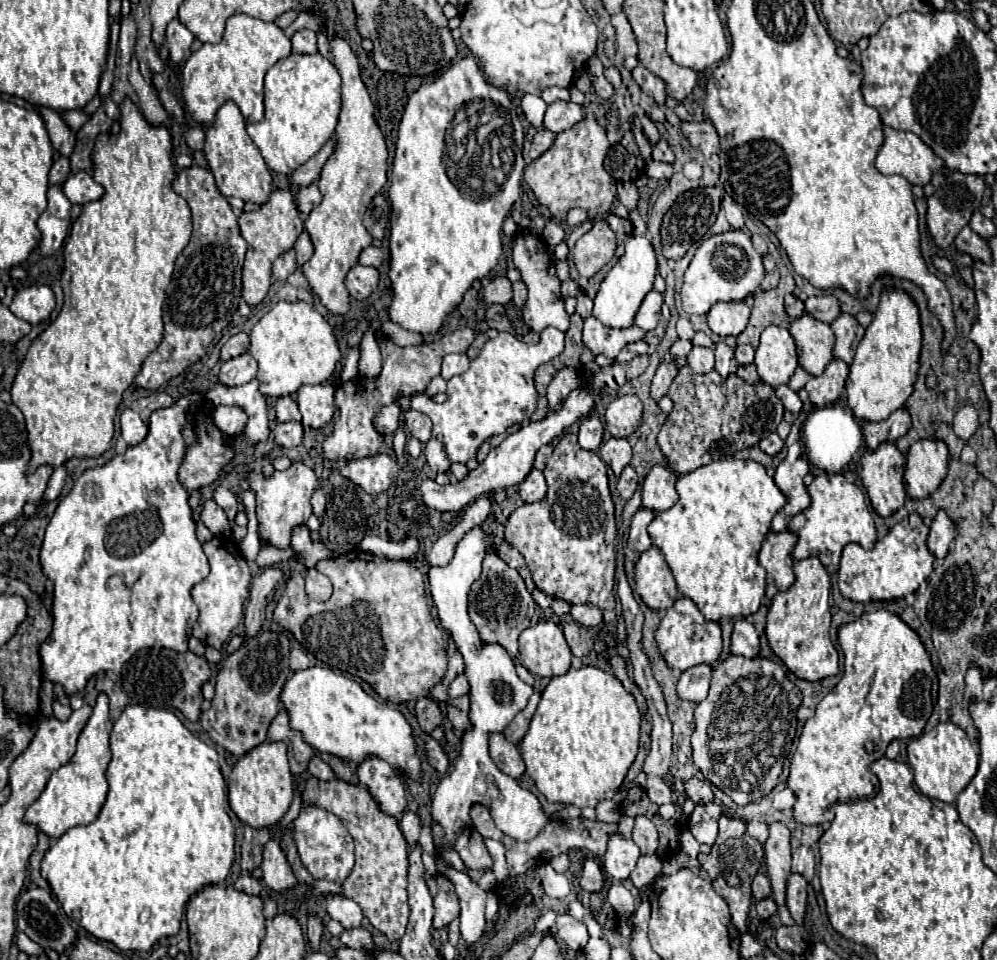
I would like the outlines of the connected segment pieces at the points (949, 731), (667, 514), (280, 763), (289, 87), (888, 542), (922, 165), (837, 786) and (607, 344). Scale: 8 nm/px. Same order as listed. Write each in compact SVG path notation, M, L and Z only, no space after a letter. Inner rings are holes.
M939 723L929 733L923 733L921 737L913 739L907 745L909 765L915 771L915 783L919 791L927 797L955 803L957 795L969 785L969 781L975 777L979 767L979 753L973 747L969 735L957 727L955 723Z
M719 459L699 467L677 479L677 493L679 501L671 509L655 515L649 525L649 535L665 555L679 593L695 601L707 621L753 615L765 597L765 571L757 563L757 553L771 529L771 519L787 503L785 495L767 475L765 467L753 459Z
M263 741L247 751L229 775L231 811L251 827L271 827L283 819L293 801L293 775L287 763L287 745L283 741Z
M291 53L285 59L279 59L265 75L265 119L261 123L249 123L247 133L253 139L253 143L259 147L265 163L275 173L289 175L297 167L301 167L305 161L309 161L313 155L319 153L319 149L331 139L337 127L341 111L341 75L337 73L335 65L315 53L315 55L299 55Z
M941 509L929 527L917 513L889 529L889 533L877 541L877 545L865 551L859 543L849 543L841 555L839 567L839 589L841 595L851 601L869 603L871 599L899 599L919 589L919 585L931 575L935 557L943 557L955 539L955 525ZM929 534L929 539L927 539ZM929 545L929 549L927 547ZM935 555L935 557L933 557Z
M883 127L883 131L885 143L875 159L875 167L883 175L897 173L911 185L925 185L935 171L943 169L943 161L915 133L891 127Z
M887 609L867 611L859 619L841 625L839 645L845 655L843 677L835 689L821 699L815 709L815 717L805 723L787 779L789 789L793 789L797 797L793 807L795 821L803 825L823 825L833 819L833 805L875 795L879 779L871 773L871 763L885 755L885 749L893 739L921 735L927 719L931 717L933 703L937 703L939 685L929 653L917 631L901 621L895 613Z
M593 315L585 317L583 321L583 345L589 347L593 355L605 355L615 359L625 345L635 343L643 337L645 337L645 331L639 327L609 329L609 327L603 327Z

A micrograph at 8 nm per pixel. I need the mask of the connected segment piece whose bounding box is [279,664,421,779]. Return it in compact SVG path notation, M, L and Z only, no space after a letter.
M319 664L295 671L287 679L279 701L289 715L289 727L301 731L311 747L355 763L361 763L367 755L377 755L389 761L391 767L407 771L413 779L421 777L421 761L415 755L415 741L405 717L387 703L369 697L347 675Z

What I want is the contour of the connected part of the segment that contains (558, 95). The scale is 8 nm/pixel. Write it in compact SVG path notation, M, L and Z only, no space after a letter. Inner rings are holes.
M547 87L545 91L541 91L541 99L543 99L545 103L553 103L553 101L557 101L557 99L567 101L567 99L569 99L569 91L563 89L563 87Z

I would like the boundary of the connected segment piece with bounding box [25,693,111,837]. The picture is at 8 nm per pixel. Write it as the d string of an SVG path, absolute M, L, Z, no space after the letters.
M105 693L97 695L97 703L93 707L93 715L89 717L85 729L79 735L77 751L57 771L51 773L51 779L41 793L41 797L27 809L25 821L35 823L49 837L61 837L67 829L77 825L87 825L95 821L107 797L107 779L105 771L111 761L109 749L109 697Z

